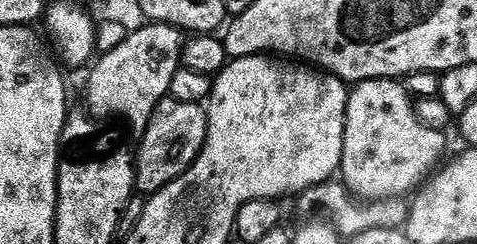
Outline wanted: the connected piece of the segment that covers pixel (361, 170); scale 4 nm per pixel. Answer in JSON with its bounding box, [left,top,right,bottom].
[341,78,448,203]

